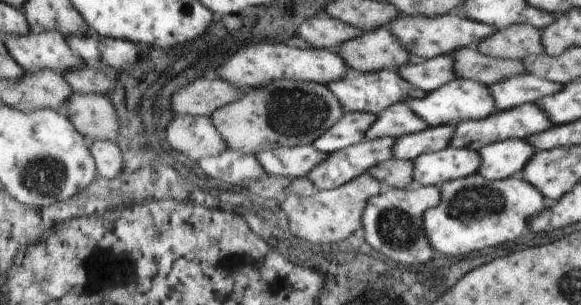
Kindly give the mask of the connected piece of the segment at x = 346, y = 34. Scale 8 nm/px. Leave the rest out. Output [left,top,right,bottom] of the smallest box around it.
[297,16,363,54]

